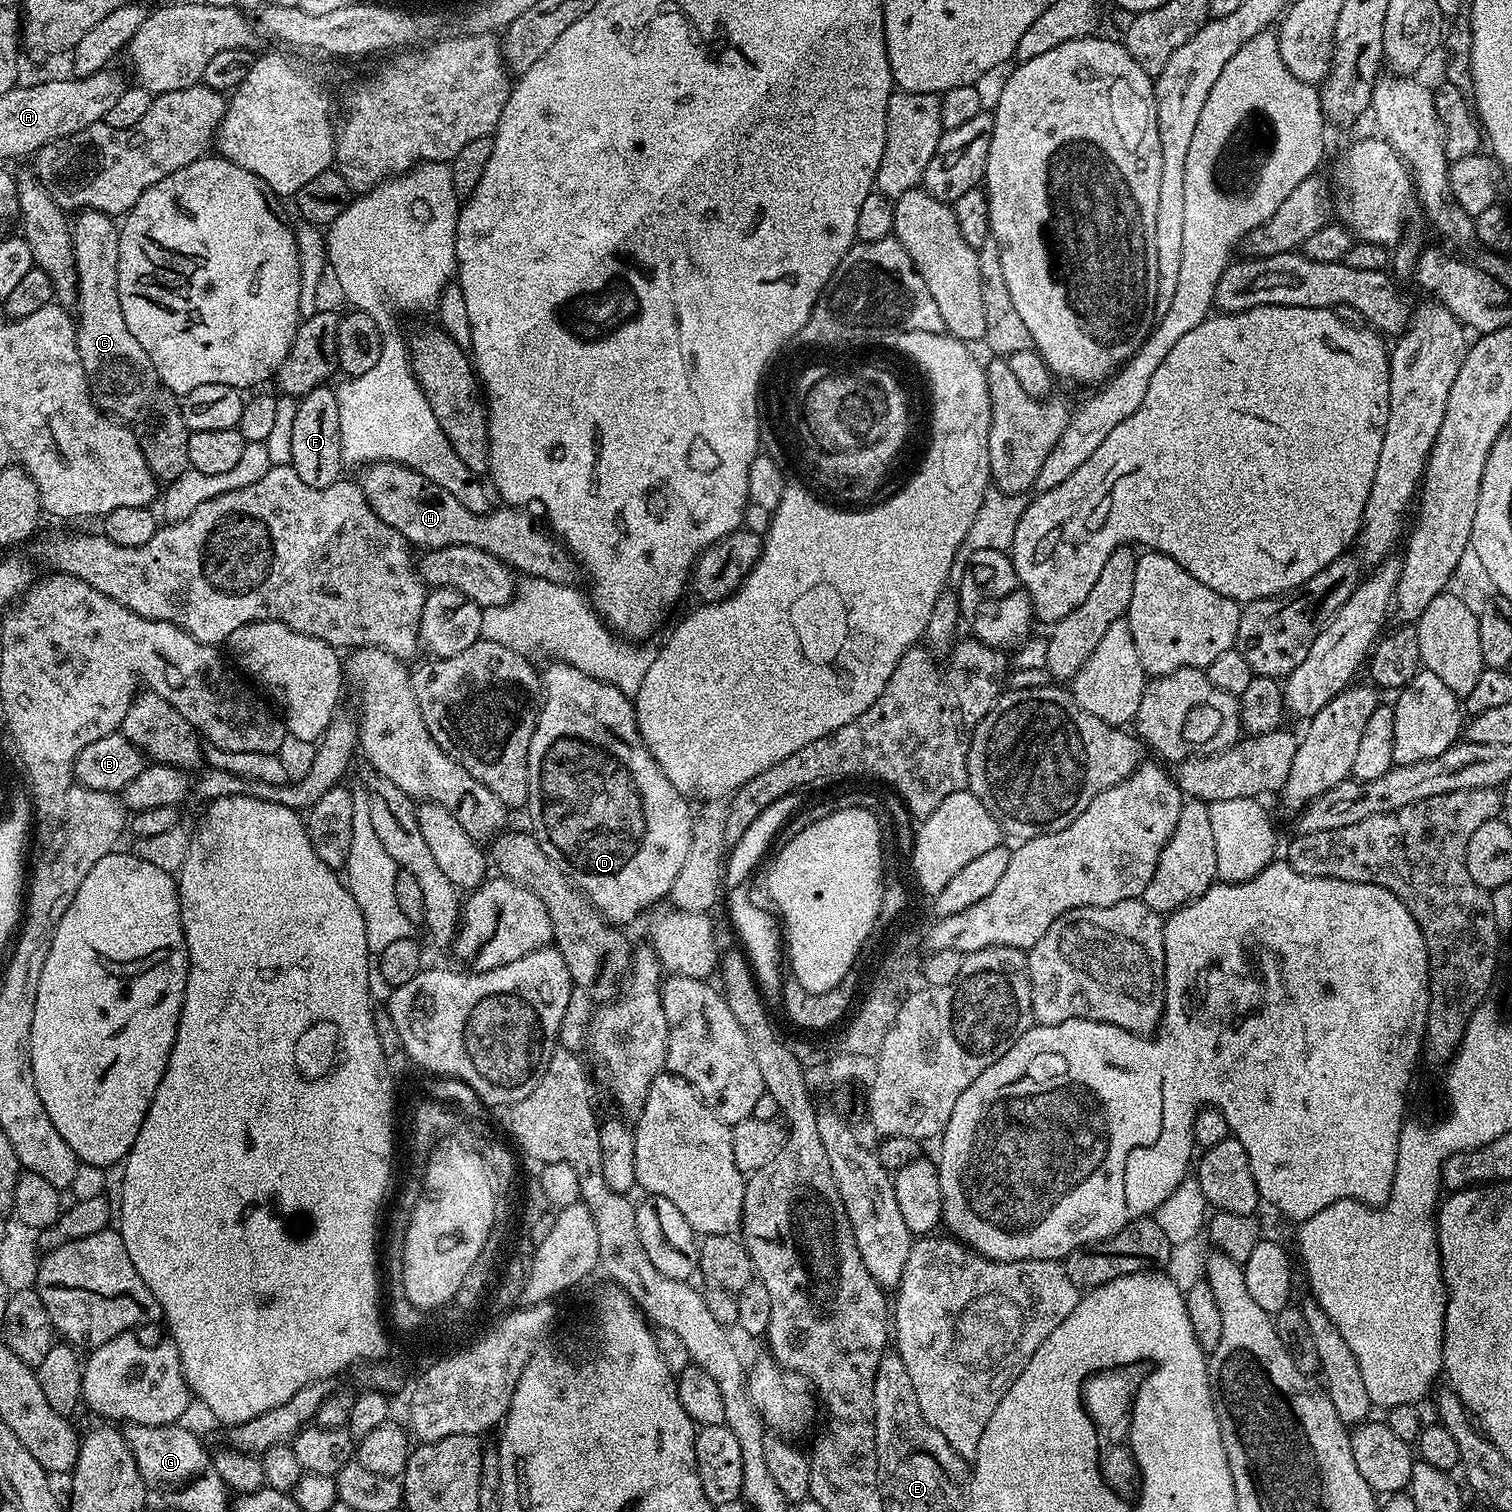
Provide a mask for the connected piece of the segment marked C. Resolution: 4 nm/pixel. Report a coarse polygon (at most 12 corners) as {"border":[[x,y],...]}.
{"border":[[71,225],[76,349],[96,407],[132,422],[158,381],[118,298],[120,230]]}

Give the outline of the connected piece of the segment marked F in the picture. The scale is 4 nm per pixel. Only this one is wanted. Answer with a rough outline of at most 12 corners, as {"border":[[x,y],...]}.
{"border":[[299,397],[290,467],[306,486],[341,479],[338,398]]}

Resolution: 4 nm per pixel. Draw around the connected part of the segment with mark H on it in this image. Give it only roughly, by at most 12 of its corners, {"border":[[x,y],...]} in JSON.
{"border":[[382,460],[358,483],[420,550],[478,546],[527,576],[577,583],[572,553],[523,507],[471,512]]}

